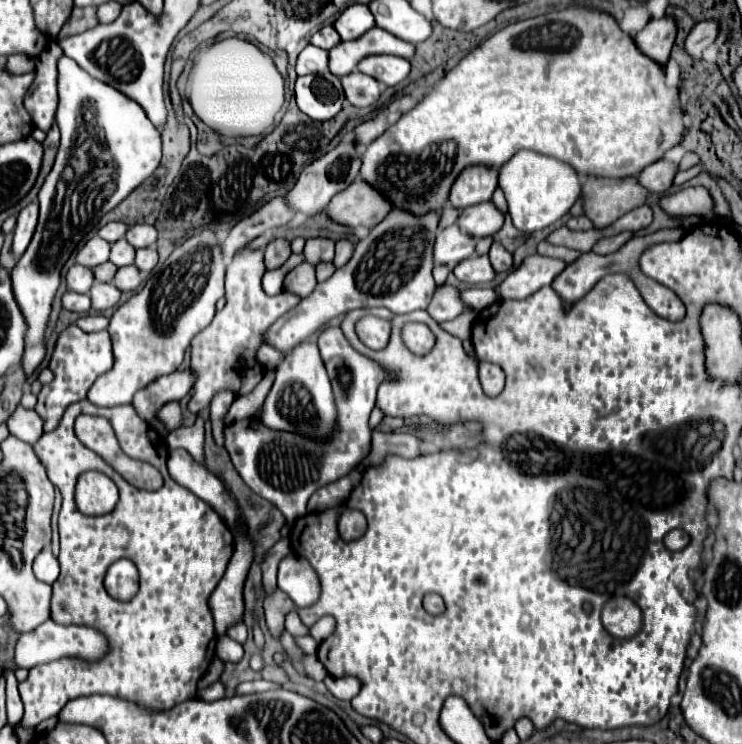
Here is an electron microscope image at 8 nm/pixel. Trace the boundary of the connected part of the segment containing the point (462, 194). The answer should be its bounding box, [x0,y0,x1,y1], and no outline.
[450,168,498,210]

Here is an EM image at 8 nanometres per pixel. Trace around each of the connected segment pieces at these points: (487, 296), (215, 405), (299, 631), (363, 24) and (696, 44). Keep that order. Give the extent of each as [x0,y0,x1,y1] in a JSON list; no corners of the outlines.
[[462,288,496,310],[210,390,234,444],[286,610,308,638],[334,4,374,40],[686,20,718,58]]

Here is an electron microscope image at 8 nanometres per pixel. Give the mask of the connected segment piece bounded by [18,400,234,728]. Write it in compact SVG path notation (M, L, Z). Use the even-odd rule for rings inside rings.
M82 400L80 404L72 404L68 412L64 412L60 424L52 432L44 432L36 446L38 460L44 464L46 474L54 486L64 496L62 510L60 510L60 576L52 584L52 602L50 602L50 618L56 624L84 624L92 626L104 636L108 636L108 654L102 660L96 662L84 662L84 660L52 660L46 664L38 664L30 670L28 678L18 684L20 696L24 702L24 726L38 726L42 720L56 716L68 700L74 700L78 696L90 696L90 694L112 694L120 696L138 704L148 704L152 708L164 710L172 708L184 700L196 698L196 684L206 672L210 660L214 658L218 637L215 633L212 612L208 608L208 598L220 578L224 576L227 564L233 554L234 537L224 520L198 496L188 492L184 486L176 484L166 468L166 444L164 438L150 426L136 416L136 410L132 404L120 406L120 408L100 408L94 406L90 400ZM80 414L98 414L112 422L116 438L120 448L136 460L154 464L162 476L164 486L156 492L146 492L130 486L116 470L112 470L96 452L86 448L74 434L74 420ZM86 470L100 470L114 480L114 484L120 490L120 502L116 508L106 516L84 516L78 512L74 504L74 486L82 472ZM120 558L128 558L136 564L140 572L140 590L130 602L120 602L110 598L104 592L104 574L108 566Z

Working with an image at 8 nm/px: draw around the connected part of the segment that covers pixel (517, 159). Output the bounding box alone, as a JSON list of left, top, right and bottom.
[500,152,580,234]

